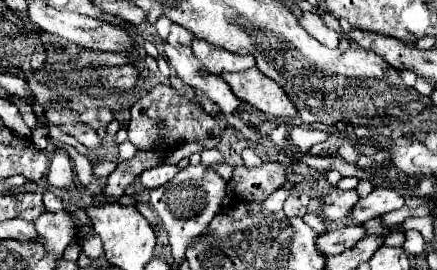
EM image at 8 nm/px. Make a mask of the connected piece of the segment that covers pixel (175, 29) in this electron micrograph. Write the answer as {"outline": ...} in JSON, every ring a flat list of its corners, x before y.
{"outline":[[172,24,172,30,170,30,168,38,166,38,166,42,170,46,190,46,192,40,194,40,194,36,190,32,184,32,184,28,180,28,176,24]]}

